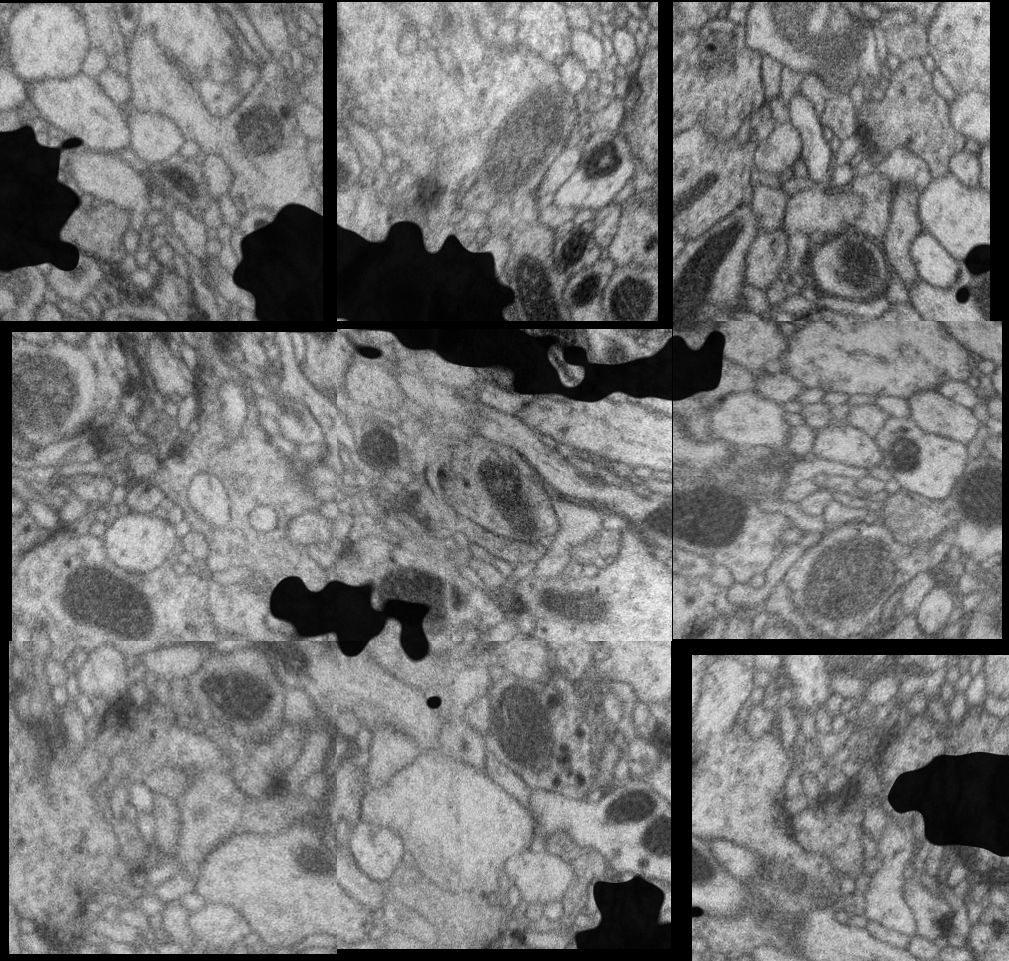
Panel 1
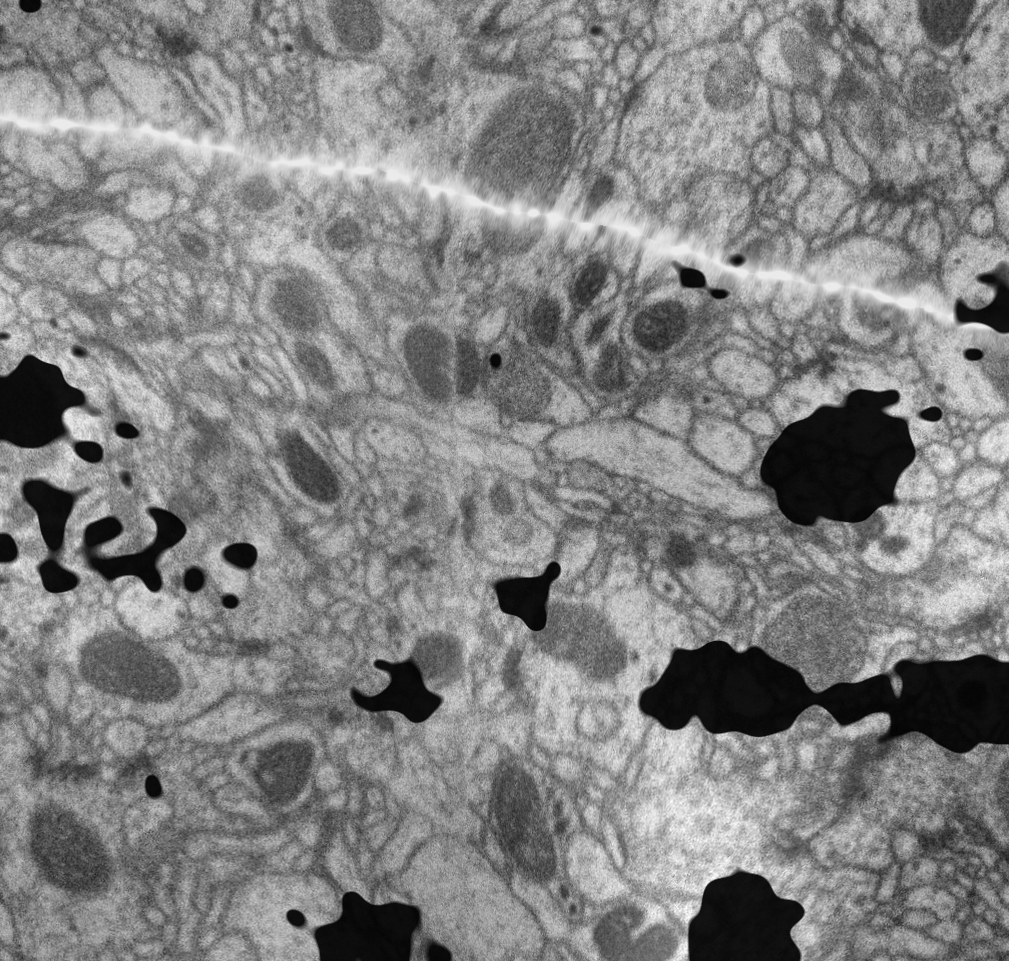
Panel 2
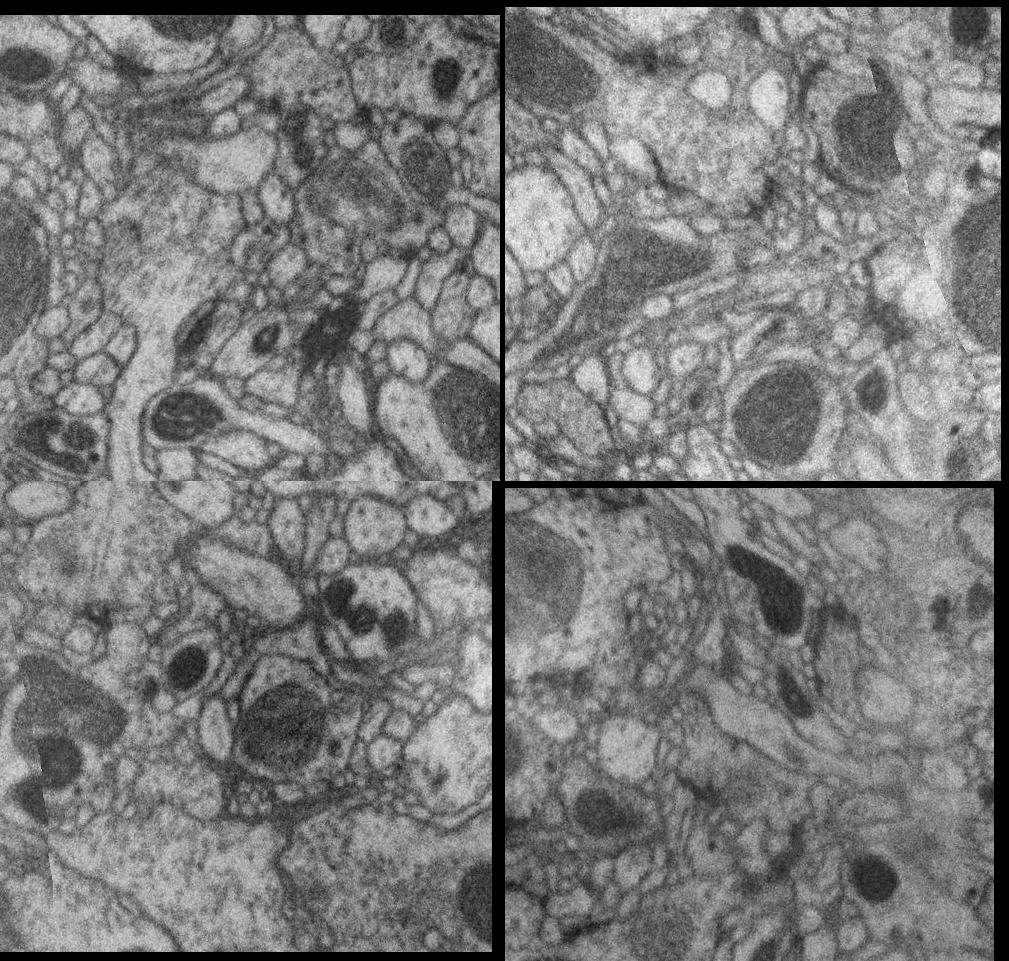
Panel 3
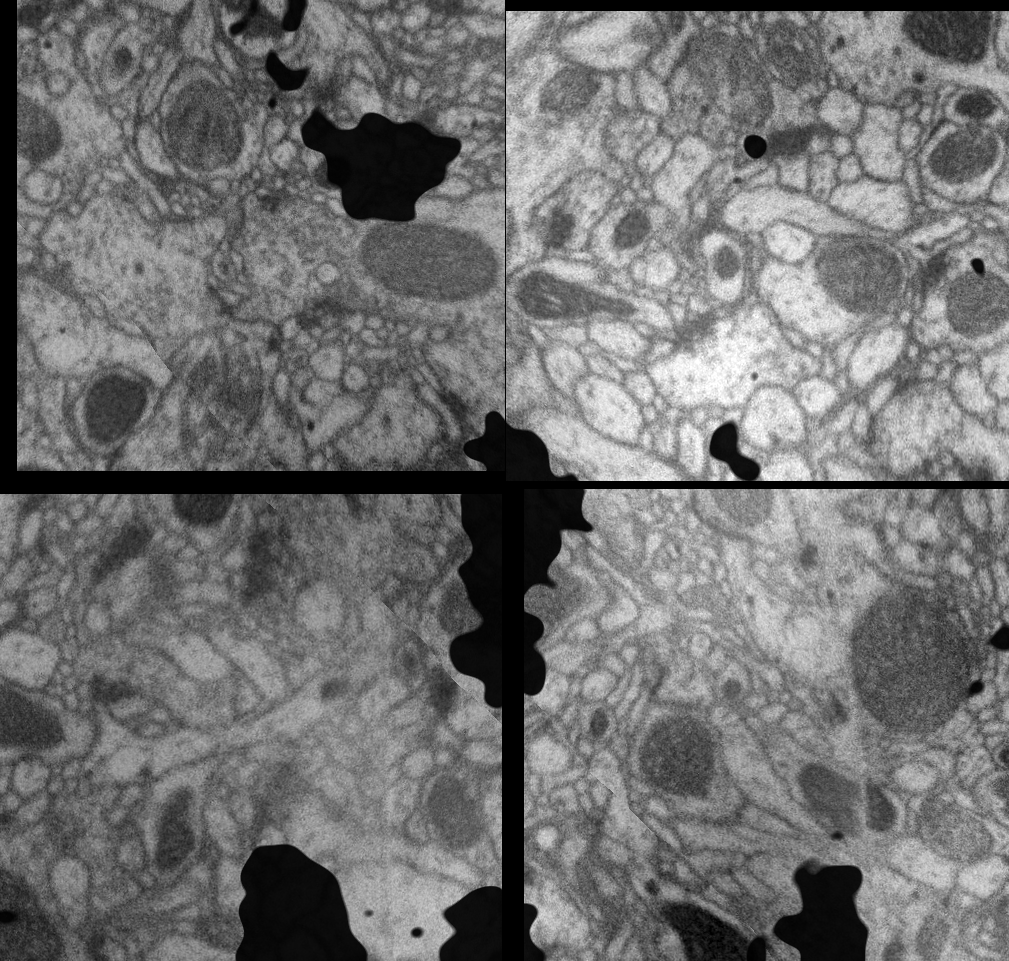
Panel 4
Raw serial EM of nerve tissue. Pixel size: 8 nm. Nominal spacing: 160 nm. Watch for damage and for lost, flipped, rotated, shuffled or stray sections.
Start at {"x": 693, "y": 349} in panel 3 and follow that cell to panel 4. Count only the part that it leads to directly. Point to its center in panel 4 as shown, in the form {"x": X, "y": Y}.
{"x": 595, "y": 685}

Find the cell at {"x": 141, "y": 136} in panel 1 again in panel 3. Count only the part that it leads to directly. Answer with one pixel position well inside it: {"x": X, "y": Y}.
{"x": 639, "y": 372}

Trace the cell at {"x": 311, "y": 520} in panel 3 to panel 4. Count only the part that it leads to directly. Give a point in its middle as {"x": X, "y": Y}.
{"x": 197, "y": 38}

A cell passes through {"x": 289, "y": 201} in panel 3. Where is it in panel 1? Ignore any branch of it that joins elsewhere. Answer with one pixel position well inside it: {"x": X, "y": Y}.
{"x": 817, "y": 153}

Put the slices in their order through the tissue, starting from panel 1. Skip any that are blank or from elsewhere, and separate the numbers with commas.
1, 2, 4, 3

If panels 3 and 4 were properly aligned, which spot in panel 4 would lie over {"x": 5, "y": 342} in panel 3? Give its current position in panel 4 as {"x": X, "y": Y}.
{"x": 943, "y": 713}

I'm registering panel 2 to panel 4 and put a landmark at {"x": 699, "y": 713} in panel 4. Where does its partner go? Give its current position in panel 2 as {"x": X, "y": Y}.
{"x": 318, "y": 260}

